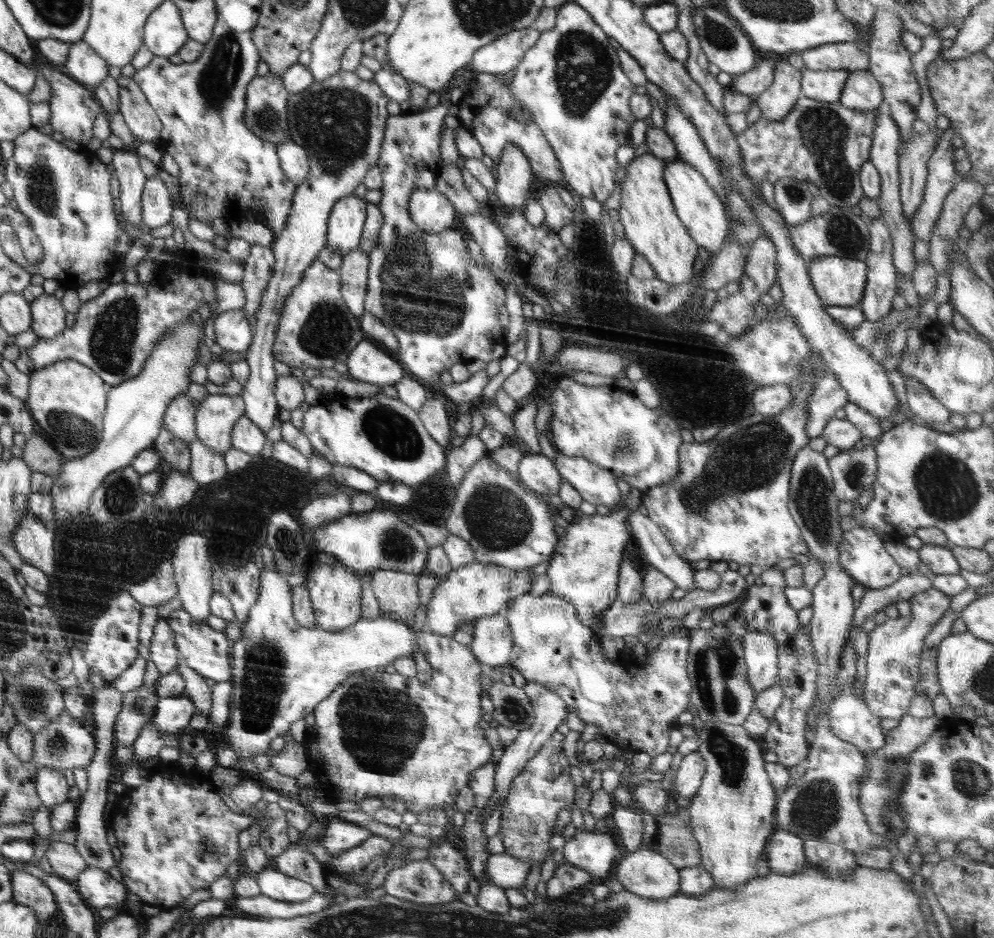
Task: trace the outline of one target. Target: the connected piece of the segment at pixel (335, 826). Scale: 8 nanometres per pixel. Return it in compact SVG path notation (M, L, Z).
M336 816L329 817L328 825L320 836L322 848L331 855L356 848L367 840L371 832L360 825L349 823Z

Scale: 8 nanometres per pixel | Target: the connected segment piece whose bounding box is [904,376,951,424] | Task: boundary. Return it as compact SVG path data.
M905 378L907 388L907 403L910 412L920 418L925 424L932 422L947 422L951 412L939 400L932 396L932 393L921 382L915 378Z

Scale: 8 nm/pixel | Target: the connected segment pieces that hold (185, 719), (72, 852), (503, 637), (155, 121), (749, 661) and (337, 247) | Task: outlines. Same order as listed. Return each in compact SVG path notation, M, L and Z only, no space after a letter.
M182 693L172 698L160 699L156 715L150 721L163 735L178 735L189 725L196 707L192 700Z
M52 842L45 855L53 872L73 883L74 878L88 866L85 857L78 854L75 846L66 842Z
M496 613L473 621L470 650L480 663L494 668L506 666L511 662L514 640L504 617L504 613Z
M122 75L115 81L119 87L119 113L134 138L144 143L158 141L162 131L161 121L137 81Z
M760 632L746 633L743 637L743 655L747 679L754 695L777 682L778 651L776 641Z
M355 194L341 198L328 220L327 246L344 256L359 246L367 218L367 202Z

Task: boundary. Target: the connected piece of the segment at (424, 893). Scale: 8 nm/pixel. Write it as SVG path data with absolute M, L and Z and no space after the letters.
M428 859L406 861L394 868L382 886L386 894L411 903L435 905L458 900L452 885Z

